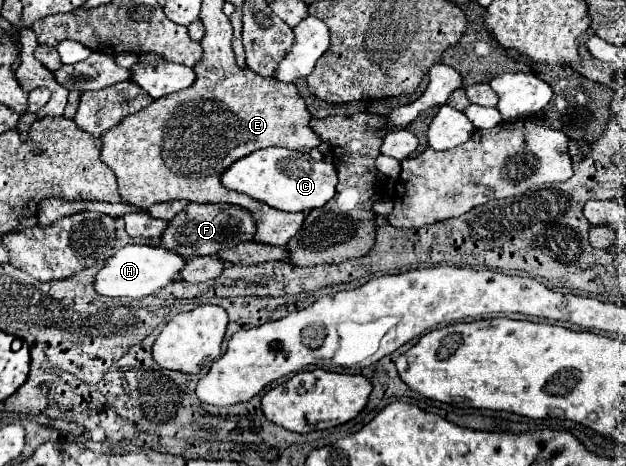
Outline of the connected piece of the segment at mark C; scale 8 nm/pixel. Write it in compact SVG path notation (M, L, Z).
M266 147L250 153L236 163L232 163L222 173L222 185L244 193L256 201L268 203L280 211L312 211L316 207L324 207L336 193L338 175L336 167L330 161L312 161L308 153L290 151L282 147Z

